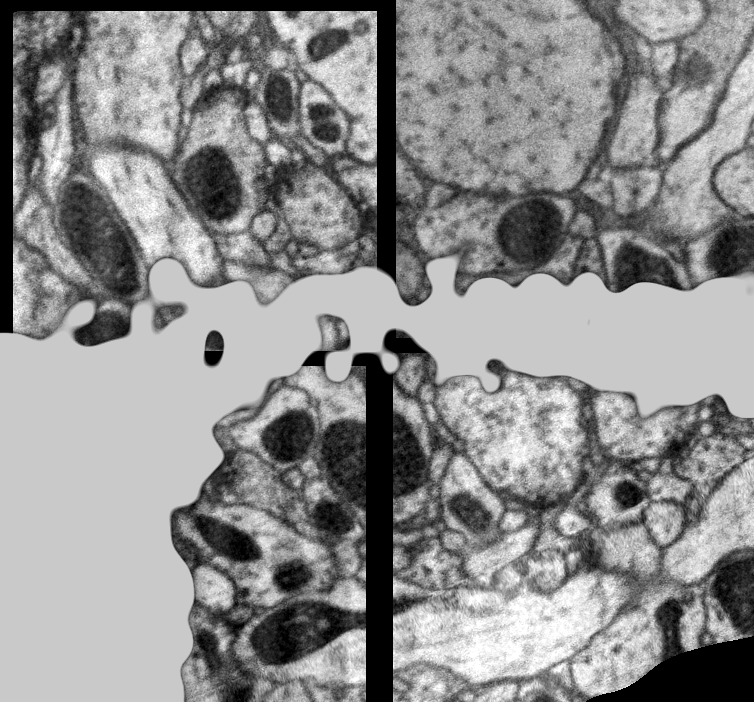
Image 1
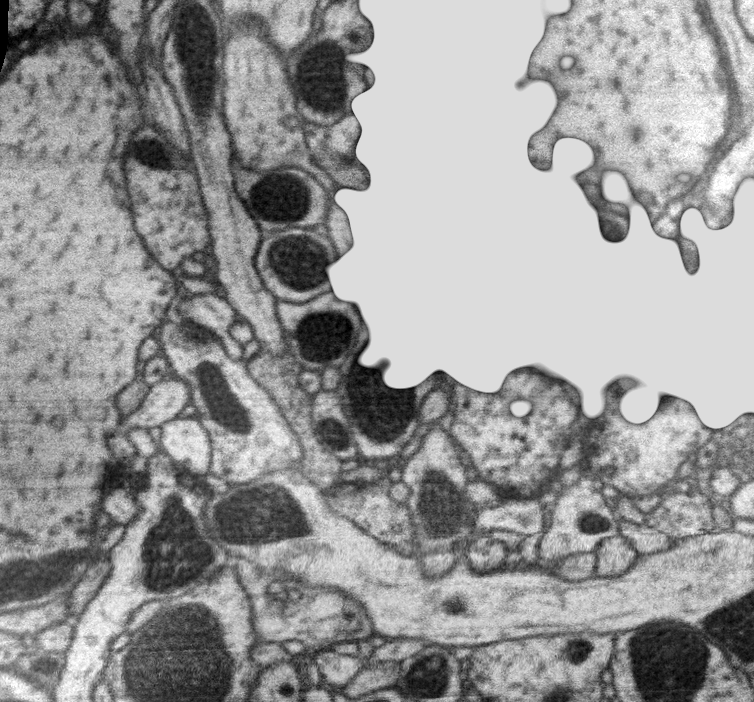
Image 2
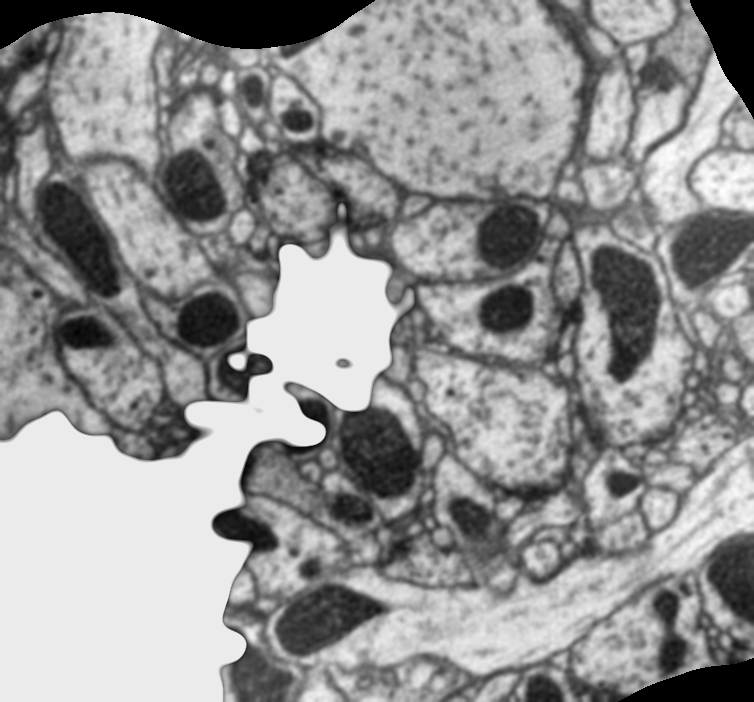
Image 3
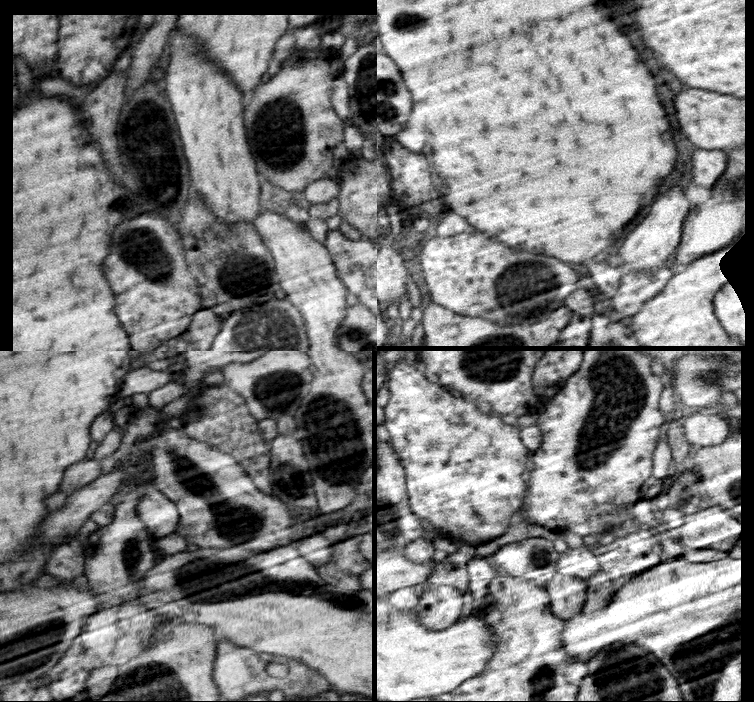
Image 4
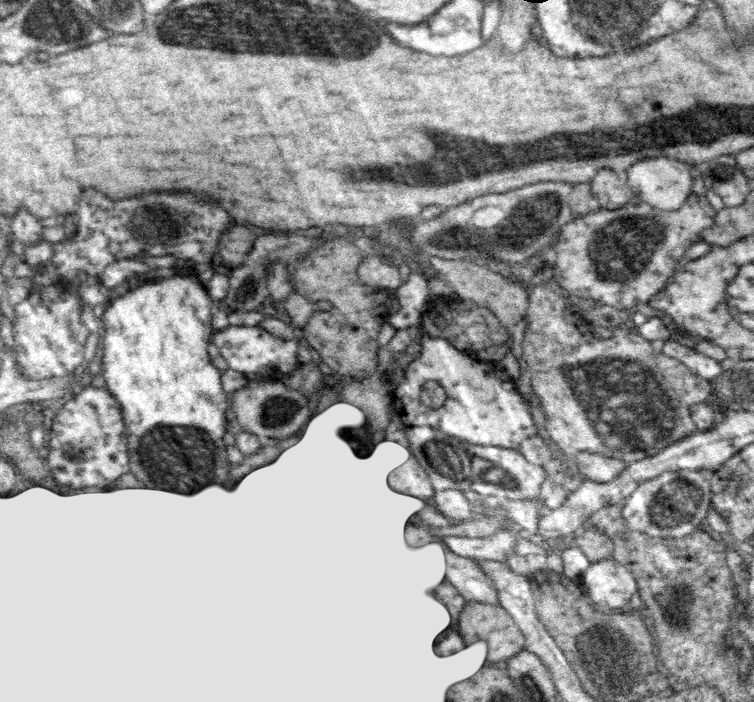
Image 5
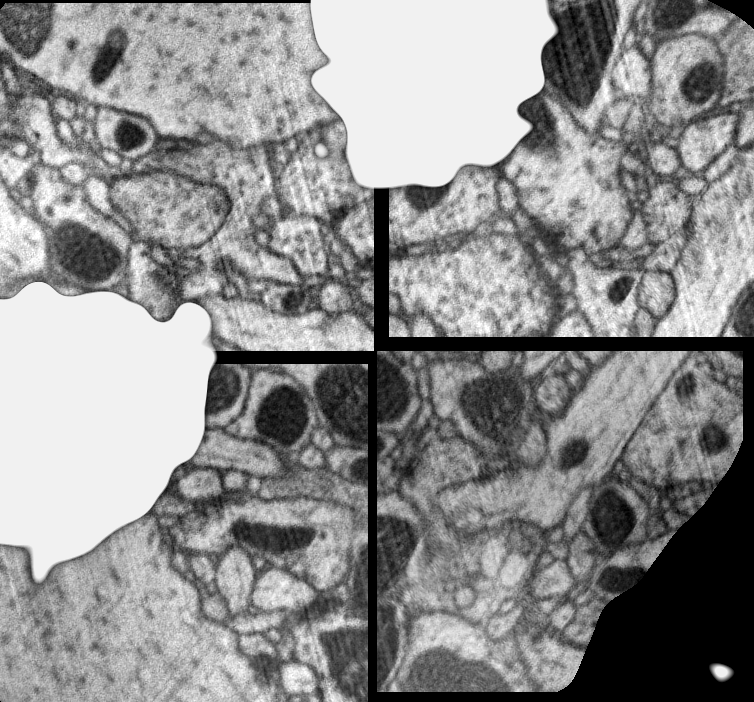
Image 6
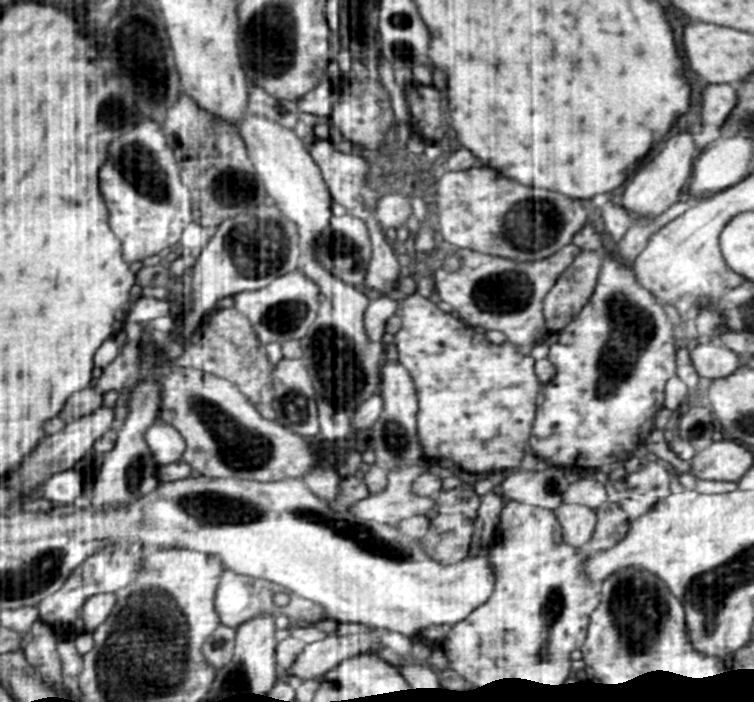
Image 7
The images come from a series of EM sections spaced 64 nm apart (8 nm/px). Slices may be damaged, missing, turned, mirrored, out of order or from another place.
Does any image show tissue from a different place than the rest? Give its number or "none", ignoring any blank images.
5

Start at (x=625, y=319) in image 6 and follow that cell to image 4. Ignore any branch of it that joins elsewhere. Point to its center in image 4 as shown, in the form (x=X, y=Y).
(x=536, y=559)

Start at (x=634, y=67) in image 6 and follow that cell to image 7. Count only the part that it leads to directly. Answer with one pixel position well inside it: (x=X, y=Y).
(x=712, y=363)

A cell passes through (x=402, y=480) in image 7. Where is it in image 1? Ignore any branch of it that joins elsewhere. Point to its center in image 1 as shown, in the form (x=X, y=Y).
(x=482, y=563)

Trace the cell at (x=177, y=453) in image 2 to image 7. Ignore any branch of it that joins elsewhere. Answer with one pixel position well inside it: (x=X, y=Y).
(x=166, y=444)

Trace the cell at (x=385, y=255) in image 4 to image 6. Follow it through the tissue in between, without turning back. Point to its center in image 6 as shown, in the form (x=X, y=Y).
(x=298, y=238)

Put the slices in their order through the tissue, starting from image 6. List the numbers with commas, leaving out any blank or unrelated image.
6, 2, 3, 1, 4, 7

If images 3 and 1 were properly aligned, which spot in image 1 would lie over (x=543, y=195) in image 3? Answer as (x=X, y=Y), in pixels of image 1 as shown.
(x=569, y=189)

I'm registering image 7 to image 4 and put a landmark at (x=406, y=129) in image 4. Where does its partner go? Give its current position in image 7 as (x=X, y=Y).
(x=417, y=62)

